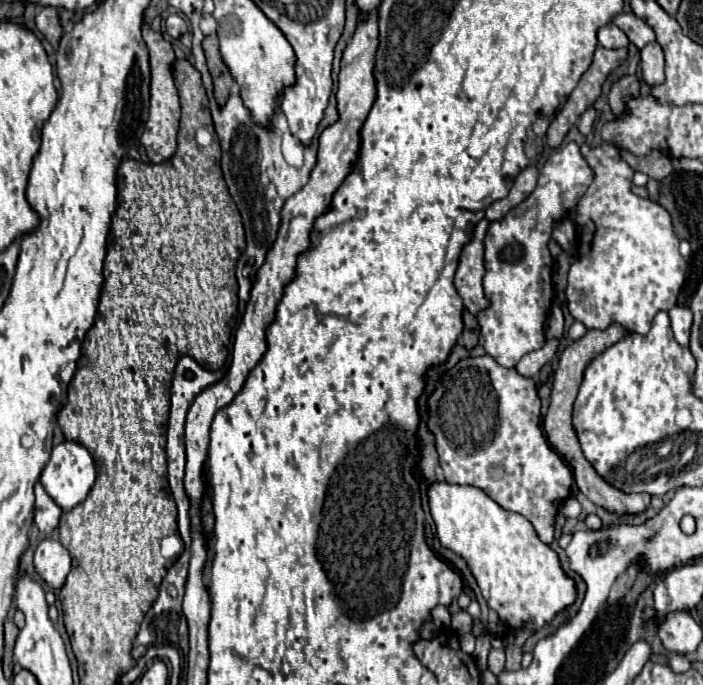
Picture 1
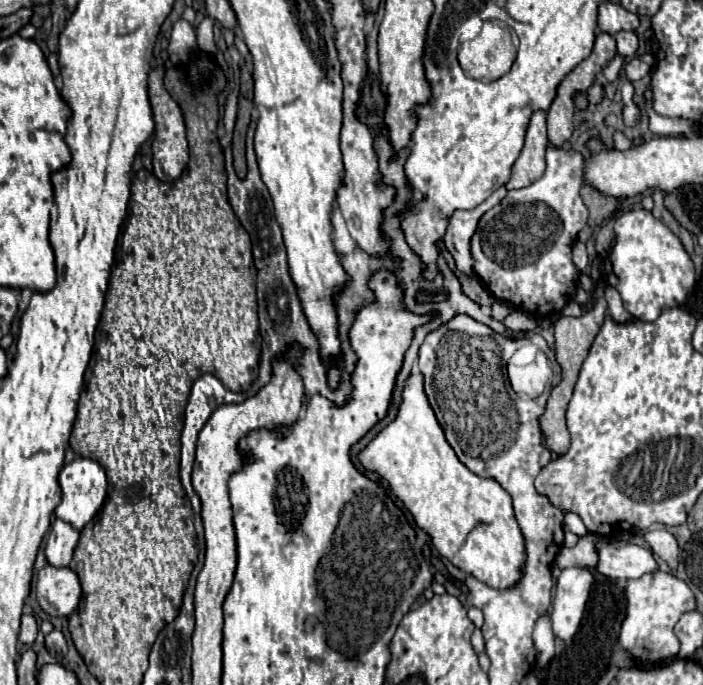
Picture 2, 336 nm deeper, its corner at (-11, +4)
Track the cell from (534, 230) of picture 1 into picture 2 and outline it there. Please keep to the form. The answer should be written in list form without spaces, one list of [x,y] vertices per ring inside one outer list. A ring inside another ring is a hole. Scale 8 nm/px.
[[[548,147],[546,165],[546,173],[536,183],[508,191],[496,207],[484,213],[472,237],[476,275],[484,281],[494,299],[508,301],[512,307],[530,315],[562,311],[572,299],[578,275],[570,259],[570,247],[588,221],[588,209],[578,193],[584,173],[582,153]]]

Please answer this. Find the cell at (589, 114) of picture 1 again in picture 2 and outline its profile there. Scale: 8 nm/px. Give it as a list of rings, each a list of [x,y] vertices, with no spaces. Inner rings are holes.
[[[616,55],[616,57],[604,67],[604,73],[602,73],[604,81],[606,81],[606,83],[614,83],[616,77],[618,77],[618,73],[620,73],[620,69],[622,69],[622,65],[624,65],[624,59],[622,59],[620,55]]]

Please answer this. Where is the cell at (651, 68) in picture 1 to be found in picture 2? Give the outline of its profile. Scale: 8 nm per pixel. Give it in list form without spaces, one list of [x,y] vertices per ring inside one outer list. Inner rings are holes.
[[[644,55],[644,57],[634,57],[628,65],[626,65],[626,77],[630,81],[638,81],[646,75],[650,75],[654,69],[654,57],[652,55]]]

